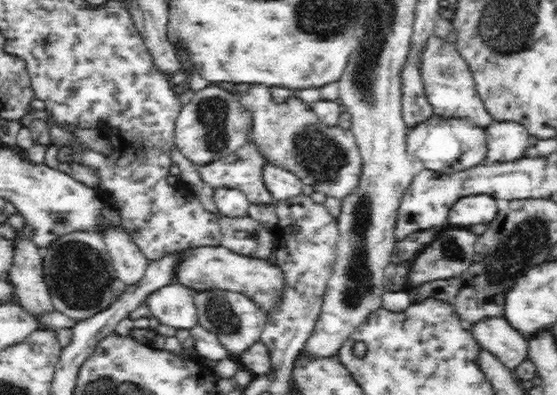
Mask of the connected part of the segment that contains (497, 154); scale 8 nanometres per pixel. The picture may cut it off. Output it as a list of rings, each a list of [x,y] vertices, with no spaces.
[[[494,120],[485,128],[485,135],[488,160],[512,161],[531,147],[527,129],[516,122]]]

